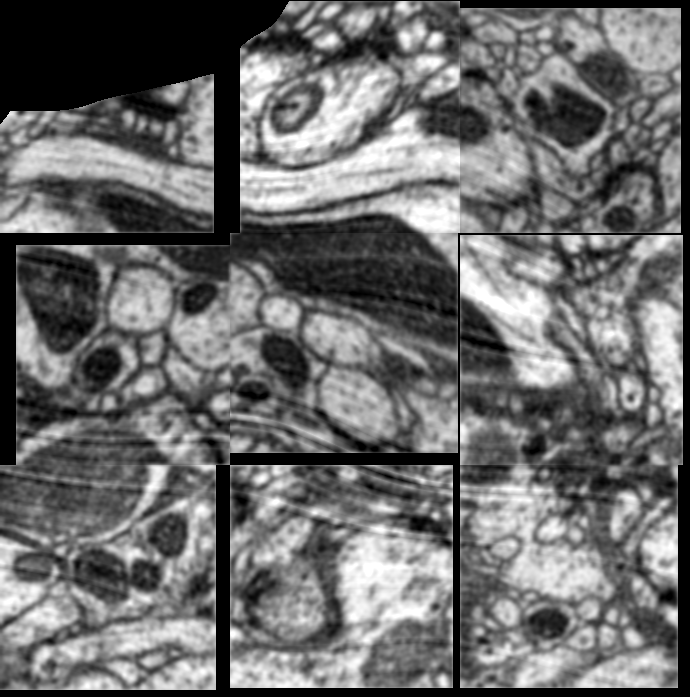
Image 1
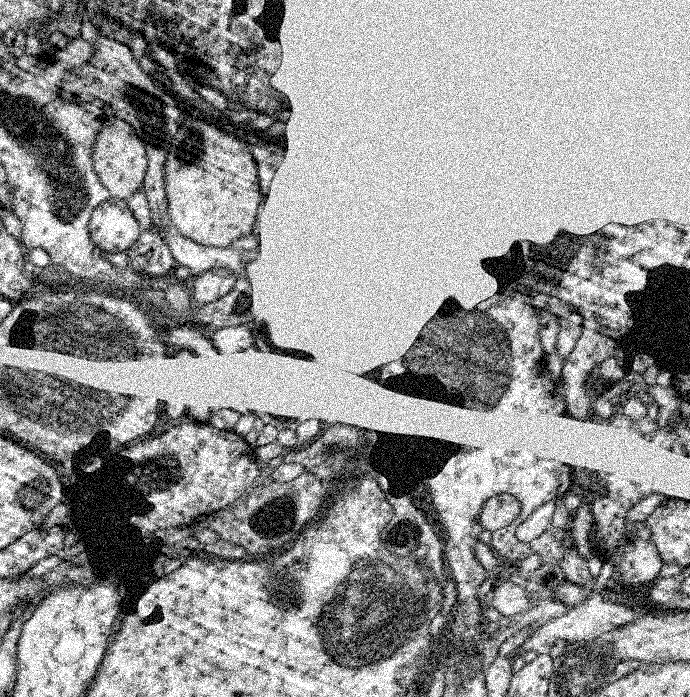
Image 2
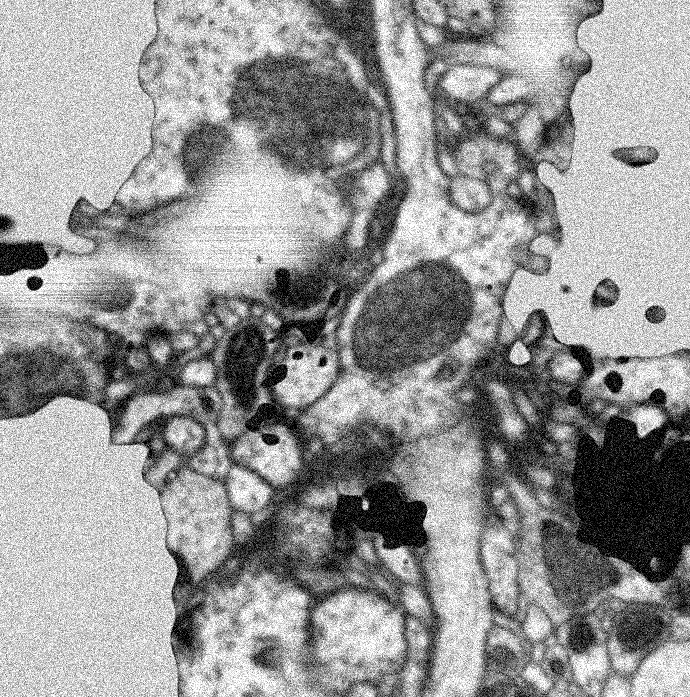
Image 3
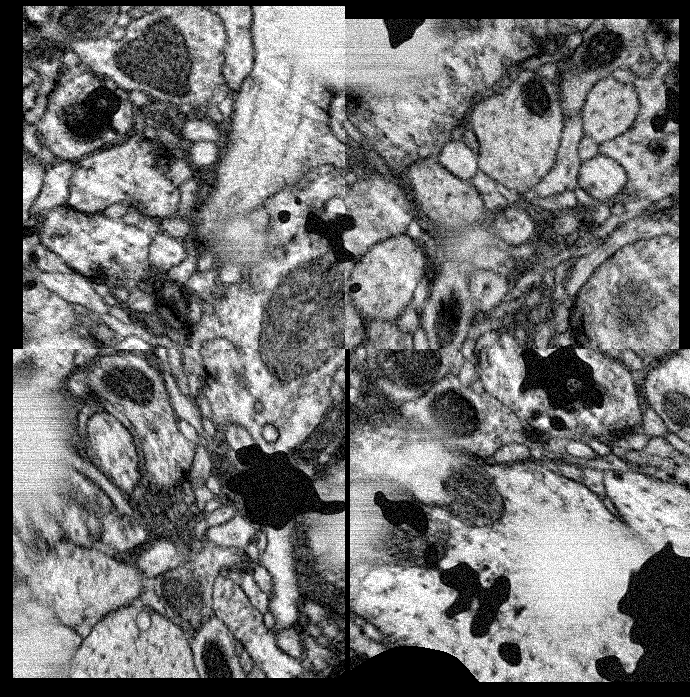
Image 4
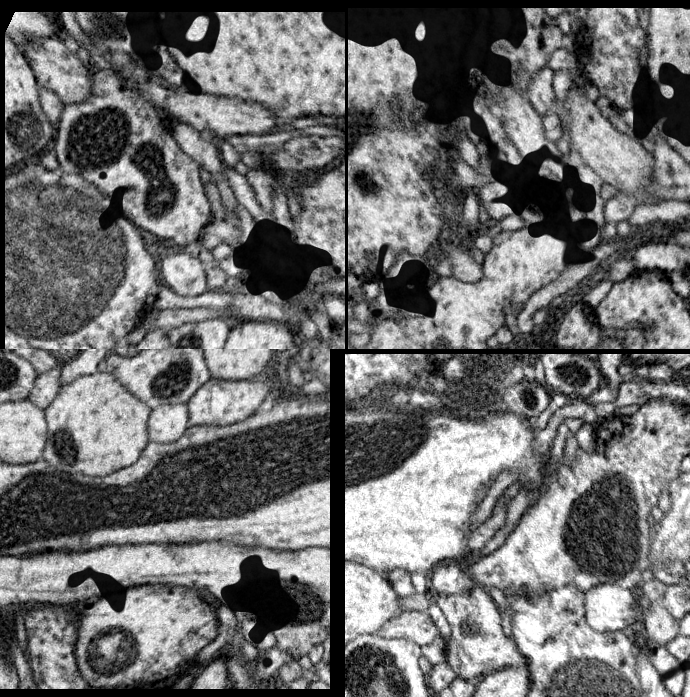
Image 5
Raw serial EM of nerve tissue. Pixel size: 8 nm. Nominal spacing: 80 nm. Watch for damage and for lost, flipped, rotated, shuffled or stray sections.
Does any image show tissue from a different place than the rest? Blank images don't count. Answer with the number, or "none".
none

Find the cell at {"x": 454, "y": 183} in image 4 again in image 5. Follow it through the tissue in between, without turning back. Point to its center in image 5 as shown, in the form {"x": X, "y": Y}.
{"x": 215, "y": 402}

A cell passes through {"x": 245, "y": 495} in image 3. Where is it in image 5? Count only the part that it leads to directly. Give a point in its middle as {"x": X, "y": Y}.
{"x": 168, "y": 423}

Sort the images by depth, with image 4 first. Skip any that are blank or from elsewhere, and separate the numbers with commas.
4, 3, 2, 1, 5

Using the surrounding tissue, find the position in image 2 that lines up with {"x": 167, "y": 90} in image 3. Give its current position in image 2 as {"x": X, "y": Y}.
{"x": 250, "y": 663}

